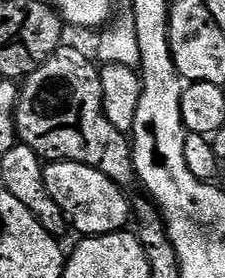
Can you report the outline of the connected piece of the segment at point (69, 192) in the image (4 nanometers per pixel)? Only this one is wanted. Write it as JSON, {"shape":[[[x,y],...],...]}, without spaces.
{"shape":[[[61,161],[48,163],[43,170],[45,176],[45,184],[49,189],[49,194],[56,201],[57,206],[61,208],[66,215],[68,223],[73,230],[77,230],[84,237],[93,235],[115,234],[117,231],[124,229],[130,221],[130,199],[124,192],[122,187],[116,185],[115,182],[109,180],[104,173],[89,165],[77,164],[75,161]]]}

